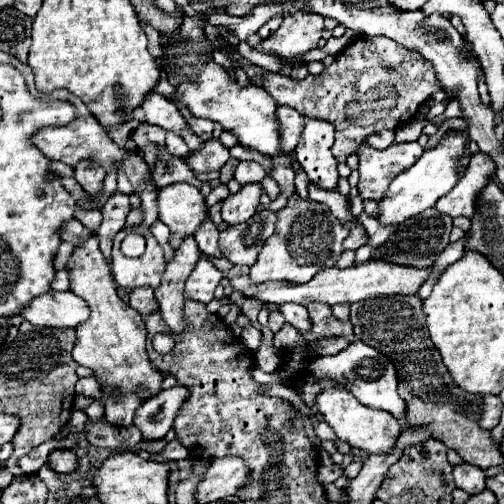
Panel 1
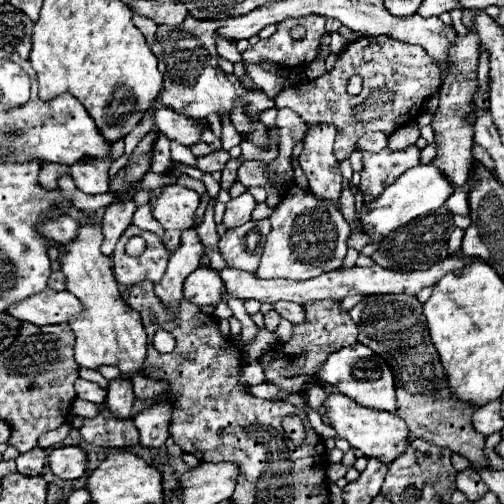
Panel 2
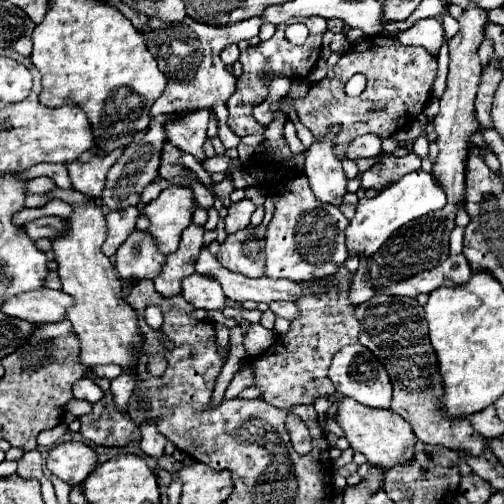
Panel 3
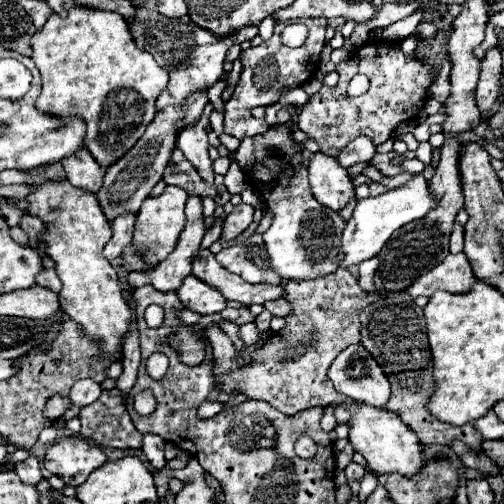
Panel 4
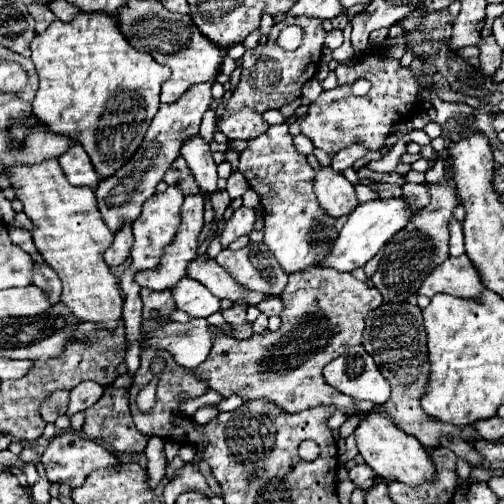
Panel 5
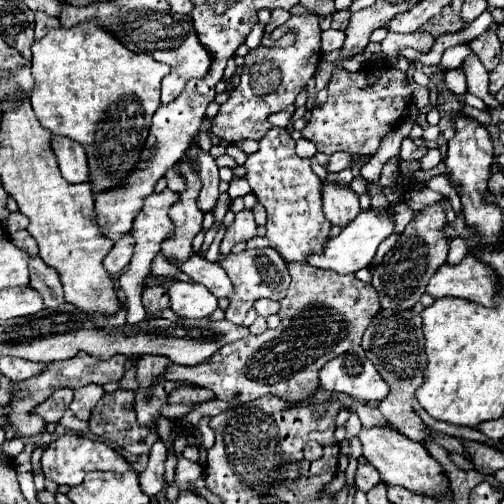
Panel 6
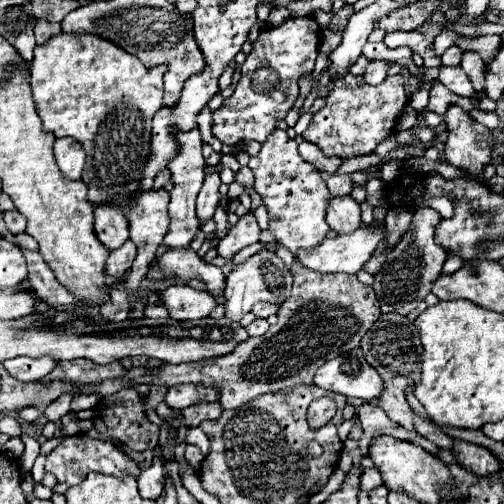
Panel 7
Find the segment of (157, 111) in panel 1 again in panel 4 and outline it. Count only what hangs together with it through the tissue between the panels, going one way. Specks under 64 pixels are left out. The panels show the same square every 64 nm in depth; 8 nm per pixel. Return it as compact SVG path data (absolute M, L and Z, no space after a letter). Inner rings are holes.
M209 102L204 108L204 116L200 116L200 124L196 124L196 128L184 128L184 132L180 132L180 136L176 136L176 148L180 148L184 152L188 162L210 184L214 182L214 172L212 172L212 160L208 156L206 126L210 122L212 111L213 106Z

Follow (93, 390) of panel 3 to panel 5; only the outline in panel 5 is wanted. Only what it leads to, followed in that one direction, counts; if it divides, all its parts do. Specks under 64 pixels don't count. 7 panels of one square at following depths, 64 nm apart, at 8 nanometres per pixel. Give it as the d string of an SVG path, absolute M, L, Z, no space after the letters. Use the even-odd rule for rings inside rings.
M90 380L72 388L70 390L70 406L66 410L66 416L74 416L76 412L82 412L82 410L90 408L92 404L98 402L102 392L104 392L104 388L96 382L90 382Z

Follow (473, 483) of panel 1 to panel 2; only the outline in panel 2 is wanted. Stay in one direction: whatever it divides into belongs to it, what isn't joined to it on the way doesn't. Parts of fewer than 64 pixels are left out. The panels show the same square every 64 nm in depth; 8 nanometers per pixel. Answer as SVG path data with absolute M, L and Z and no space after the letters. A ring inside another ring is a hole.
M466 468L466 470L458 472L458 476L456 476L456 488L460 492L464 492L470 502L478 500L480 496L484 496L484 492L488 492L486 484L482 482L480 474L474 468Z

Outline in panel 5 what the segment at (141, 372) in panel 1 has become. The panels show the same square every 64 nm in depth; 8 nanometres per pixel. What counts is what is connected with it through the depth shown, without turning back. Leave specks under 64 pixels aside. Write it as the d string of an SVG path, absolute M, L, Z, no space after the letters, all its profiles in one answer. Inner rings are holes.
M48 160L44 164L36 164L36 166L22 166L22 168L12 168L6 170L12 174L12 186L18 188L18 200L22 200L24 204L24 212L28 214L28 218L34 222L34 244L38 248L38 252L44 256L46 264L50 268L56 270L58 278L64 284L60 302L64 306L70 308L70 312L78 318L78 320L90 320L94 322L98 328L106 328L110 332L116 330L116 326L122 320L122 294L120 294L120 286L118 286L118 278L112 274L112 270L108 268L108 264L104 264L104 250L112 244L114 234L106 228L100 210L96 206L96 196L92 188L78 188L72 186L64 172L58 166L58 160Z

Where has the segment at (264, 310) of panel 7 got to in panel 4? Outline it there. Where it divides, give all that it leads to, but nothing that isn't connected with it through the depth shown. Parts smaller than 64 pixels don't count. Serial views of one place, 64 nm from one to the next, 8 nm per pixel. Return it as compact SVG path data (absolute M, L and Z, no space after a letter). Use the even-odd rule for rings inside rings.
M286 300L266 302L266 304L264 304L264 308L266 308L266 310L270 310L270 312L272 312L272 316L282 316L282 318L290 316L290 304L288 304Z

